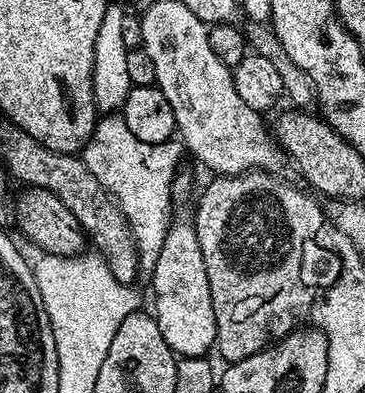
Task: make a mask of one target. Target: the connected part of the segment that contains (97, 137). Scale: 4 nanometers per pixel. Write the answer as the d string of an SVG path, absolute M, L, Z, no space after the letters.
M111 111L100 116L95 122L95 130L90 141L83 146L81 156L85 167L97 175L99 182L106 187L107 192L114 197L123 212L127 225L131 228L131 234L135 237L135 246L139 252L139 268L149 271L157 263L157 255L161 253L161 243L165 243L165 235L171 230L173 218L171 218L171 201L173 194L171 184L175 181L179 160L185 157L185 149L178 140L172 139L161 143L141 143L129 127L125 127L125 119L118 112Z

